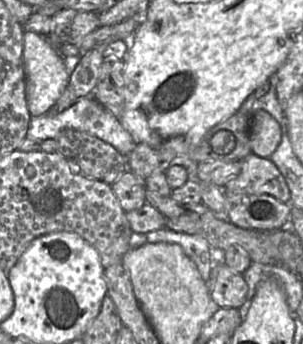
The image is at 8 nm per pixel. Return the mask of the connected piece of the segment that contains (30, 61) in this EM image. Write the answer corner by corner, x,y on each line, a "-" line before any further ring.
25,31
23,35
23,65
26,75
26,98
32,117
45,114
53,108
68,85
63,57
49,44
44,35

